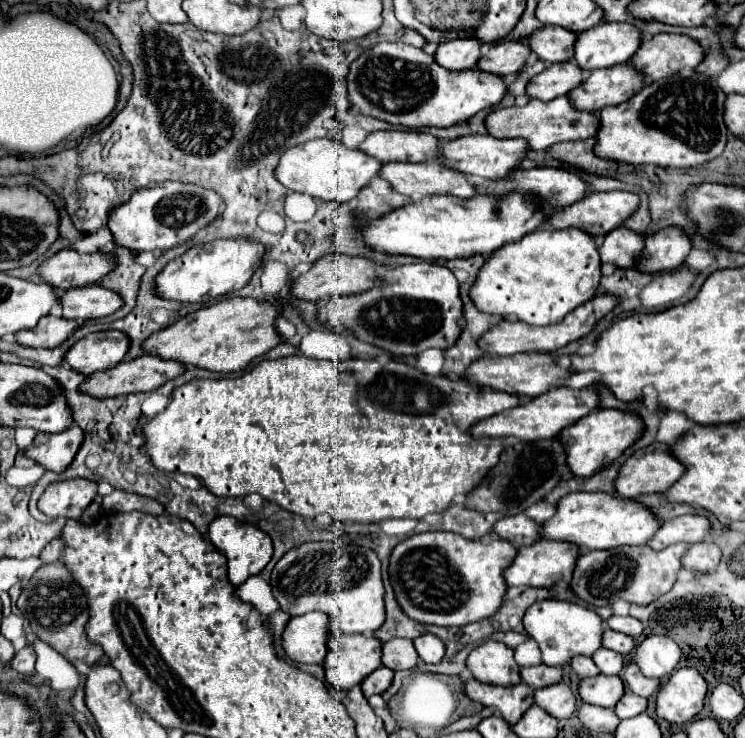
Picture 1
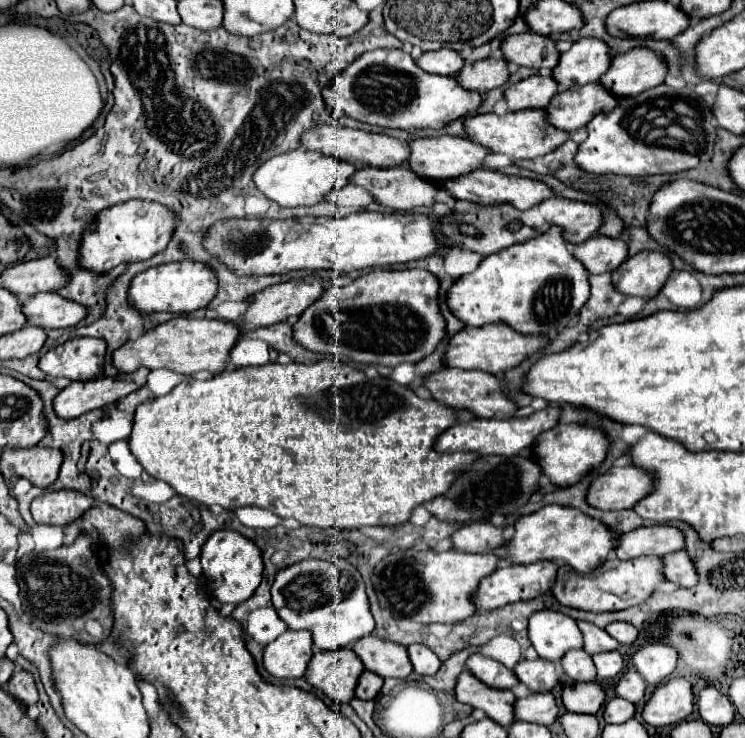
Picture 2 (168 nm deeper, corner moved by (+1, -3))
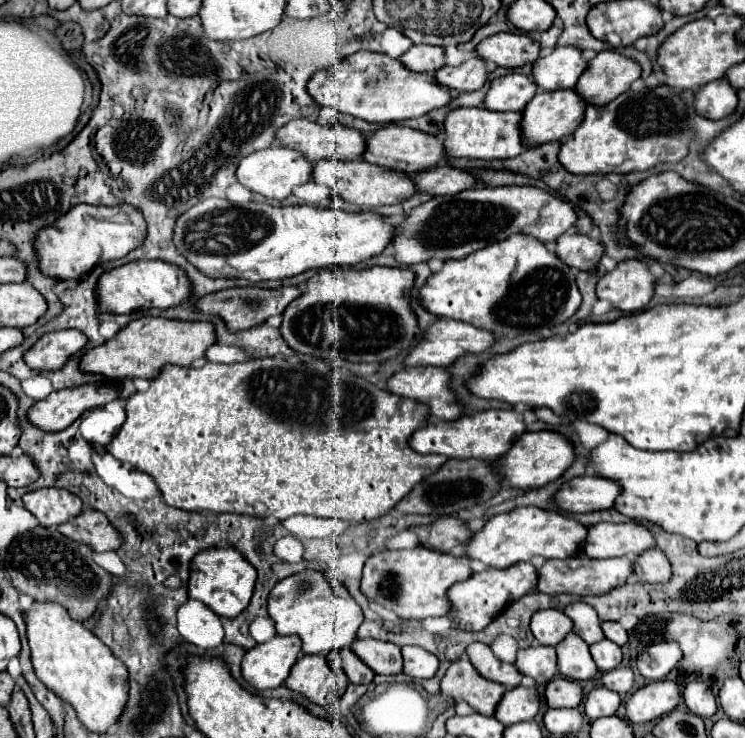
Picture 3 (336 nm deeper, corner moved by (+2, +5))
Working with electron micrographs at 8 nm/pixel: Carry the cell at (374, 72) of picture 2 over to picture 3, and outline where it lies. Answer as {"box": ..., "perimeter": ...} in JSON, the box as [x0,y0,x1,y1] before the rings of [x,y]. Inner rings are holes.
{"box":[306,51,452,123],"perimeter":[[[358,51],[334,67],[314,73],[306,89],[320,107],[326,105],[368,123],[398,123],[422,117],[432,109],[448,105],[452,99],[450,89],[434,83],[430,75],[412,73],[398,59],[372,51]]]}

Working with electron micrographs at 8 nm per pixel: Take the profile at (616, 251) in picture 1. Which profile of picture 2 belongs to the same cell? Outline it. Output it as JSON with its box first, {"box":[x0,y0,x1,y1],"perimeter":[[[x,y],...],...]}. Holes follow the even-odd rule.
{"box":[573,235,627,273],"perimeter":[[[597,235],[581,245],[573,247],[573,255],[589,269],[589,273],[611,273],[627,259],[627,243],[623,239],[613,239]]]}

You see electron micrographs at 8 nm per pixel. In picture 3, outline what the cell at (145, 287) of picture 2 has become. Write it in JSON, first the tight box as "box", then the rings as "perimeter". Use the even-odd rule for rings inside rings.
{"box":[94,261,190,315],"perimeter":[[[134,261],[134,263],[126,263],[122,267],[102,273],[96,283],[94,293],[96,293],[96,303],[98,303],[100,313],[120,315],[120,313],[134,313],[134,311],[152,309],[152,307],[168,309],[168,307],[180,305],[182,301],[190,297],[190,281],[182,273],[182,269],[178,269],[172,263]]]}

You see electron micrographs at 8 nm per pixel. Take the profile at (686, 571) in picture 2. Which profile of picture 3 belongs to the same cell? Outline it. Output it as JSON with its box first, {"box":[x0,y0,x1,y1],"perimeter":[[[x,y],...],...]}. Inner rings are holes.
{"box":[634,549,670,583],"perimeter":[[[650,549],[634,559],[634,577],[640,583],[666,583],[670,579],[670,561],[660,549]]]}

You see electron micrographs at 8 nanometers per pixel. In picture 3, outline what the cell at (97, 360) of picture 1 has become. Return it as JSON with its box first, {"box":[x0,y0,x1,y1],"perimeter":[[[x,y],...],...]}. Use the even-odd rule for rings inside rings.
{"box":[24,329,86,371],"perimeter":[[[76,329],[46,333],[24,353],[24,363],[34,371],[56,371],[68,357],[80,351],[84,343],[86,337]]]}

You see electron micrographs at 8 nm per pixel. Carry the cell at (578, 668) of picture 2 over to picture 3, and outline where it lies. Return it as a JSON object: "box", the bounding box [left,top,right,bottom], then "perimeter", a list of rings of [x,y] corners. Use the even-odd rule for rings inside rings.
{"box":[558,633,596,681],"perimeter":[[[568,633],[558,645],[558,671],[570,681],[588,681],[596,675],[596,663],[588,651],[588,645],[576,635]]]}

